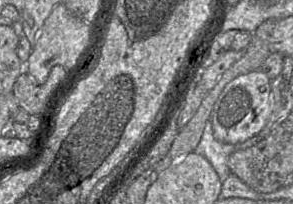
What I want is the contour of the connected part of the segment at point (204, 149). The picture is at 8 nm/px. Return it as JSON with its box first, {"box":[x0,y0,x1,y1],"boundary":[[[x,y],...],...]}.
{"box":[194,118,259,182],"boundary":[[[209,118],[205,124],[201,140],[195,148],[194,153],[205,157],[210,162],[222,182],[231,174],[228,167],[229,156],[233,152],[251,147],[257,142],[259,142],[258,134],[241,143],[222,143],[215,139],[212,122]]]}

